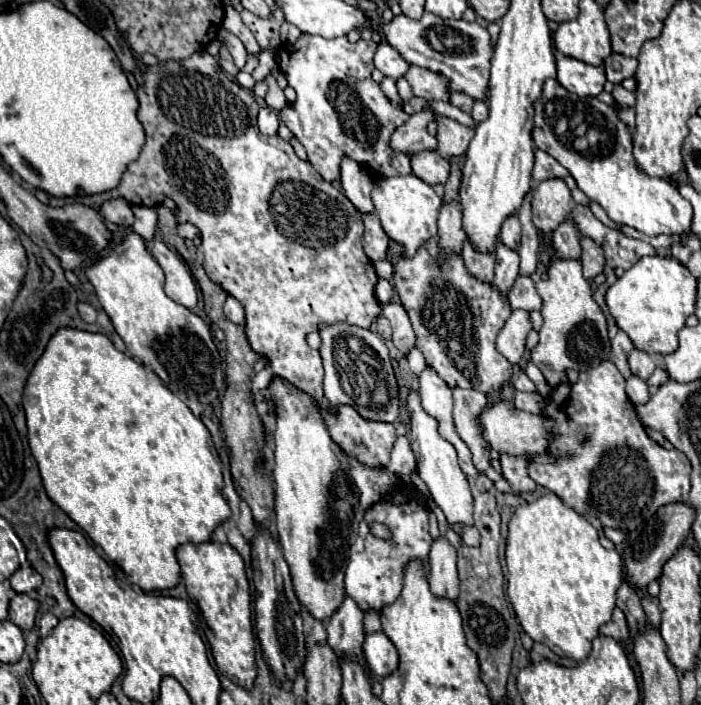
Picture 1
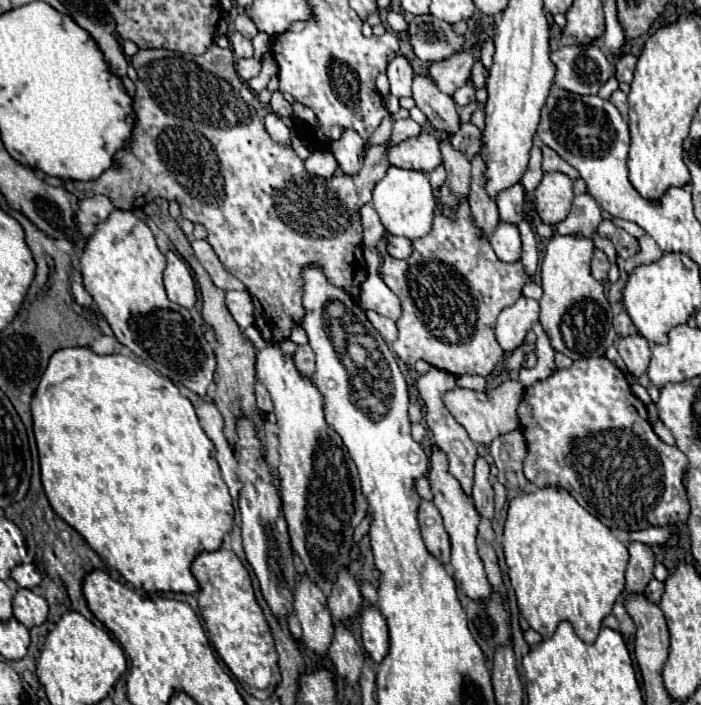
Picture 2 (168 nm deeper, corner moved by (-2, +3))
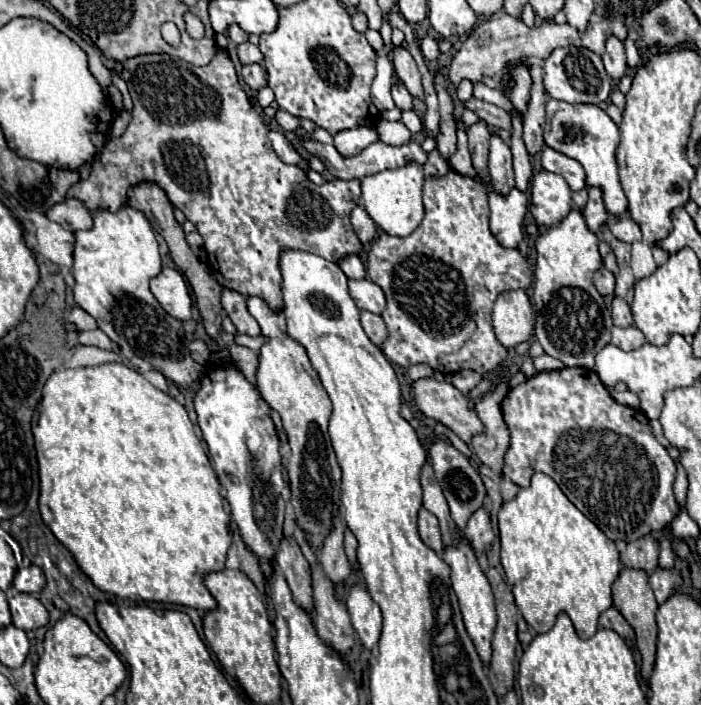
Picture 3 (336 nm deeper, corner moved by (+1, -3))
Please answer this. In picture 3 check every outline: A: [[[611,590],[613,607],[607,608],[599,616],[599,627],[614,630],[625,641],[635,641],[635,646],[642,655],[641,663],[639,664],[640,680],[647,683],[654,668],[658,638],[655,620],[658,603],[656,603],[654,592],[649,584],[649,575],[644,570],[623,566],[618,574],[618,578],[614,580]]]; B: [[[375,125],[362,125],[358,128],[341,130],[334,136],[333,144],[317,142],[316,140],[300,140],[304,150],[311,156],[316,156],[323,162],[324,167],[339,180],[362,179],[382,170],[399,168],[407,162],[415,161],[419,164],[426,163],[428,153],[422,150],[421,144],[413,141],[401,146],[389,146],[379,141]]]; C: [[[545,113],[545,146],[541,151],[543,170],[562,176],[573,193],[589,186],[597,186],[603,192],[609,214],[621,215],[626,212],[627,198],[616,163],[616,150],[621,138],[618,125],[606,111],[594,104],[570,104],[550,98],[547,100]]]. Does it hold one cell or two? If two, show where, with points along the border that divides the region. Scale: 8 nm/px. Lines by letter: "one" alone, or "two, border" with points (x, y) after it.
A: two, border (612, 607), (619, 612), (633, 629), (634, 639)
B: two, border (378, 141), (374, 141), (356, 155), (350, 156), (343, 155), (333, 145), (333, 142)
C: two, border (545, 145), (549, 145), (557, 151), (573, 157), (584, 170), (585, 184), (587, 186)

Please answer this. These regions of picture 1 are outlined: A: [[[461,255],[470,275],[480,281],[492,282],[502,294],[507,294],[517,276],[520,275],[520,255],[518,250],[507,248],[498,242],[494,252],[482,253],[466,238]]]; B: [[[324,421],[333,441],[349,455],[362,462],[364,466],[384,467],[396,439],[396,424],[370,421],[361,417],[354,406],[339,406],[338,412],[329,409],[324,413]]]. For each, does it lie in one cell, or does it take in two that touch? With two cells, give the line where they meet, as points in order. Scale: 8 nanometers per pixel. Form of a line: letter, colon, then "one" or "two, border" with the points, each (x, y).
A: two, border (494, 252), (493, 267), (492, 281)
B: one

